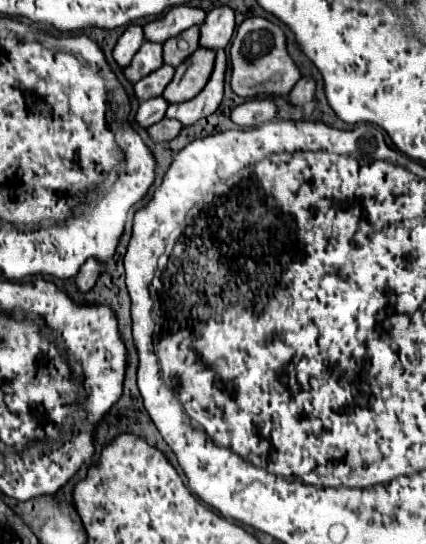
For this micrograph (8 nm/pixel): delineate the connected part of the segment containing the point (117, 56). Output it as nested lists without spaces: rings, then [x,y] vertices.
[[[130,24],[126,28],[126,32],[120,36],[118,44],[114,46],[114,60],[120,64],[120,66],[128,66],[132,56],[138,52],[138,48],[142,46],[144,42],[144,30],[142,26],[138,24]]]

